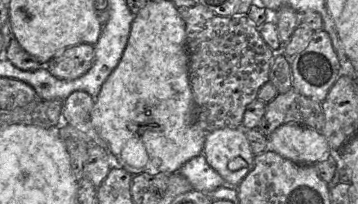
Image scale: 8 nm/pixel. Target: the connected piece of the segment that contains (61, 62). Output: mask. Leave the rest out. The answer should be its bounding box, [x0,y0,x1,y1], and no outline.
[45,43,94,80]

